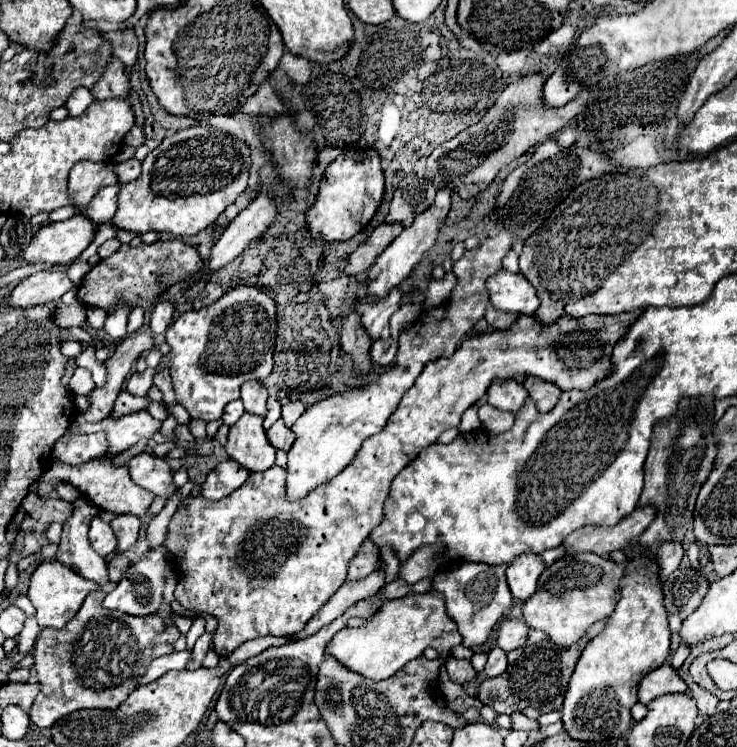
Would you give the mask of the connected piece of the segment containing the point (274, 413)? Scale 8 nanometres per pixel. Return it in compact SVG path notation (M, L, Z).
M269 398L269 400L267 400L267 410L269 410L269 412L267 412L267 416L265 416L263 426L265 426L265 428L271 428L271 424L281 418L281 404L279 404L275 398Z

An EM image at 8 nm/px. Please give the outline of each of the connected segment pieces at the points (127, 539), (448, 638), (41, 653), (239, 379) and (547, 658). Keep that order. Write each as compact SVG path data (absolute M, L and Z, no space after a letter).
M121 514L121 516L115 516L113 518L111 526L113 526L113 532L115 532L117 540L119 540L117 548L119 550L127 550L139 538L141 520L139 520L139 516L133 516L133 514Z
M427 592L389 600L365 626L339 630L325 650L345 668L361 674L363 678L379 682L397 674L409 660L421 656L425 648L431 646L443 654L447 648L451 650L459 642L461 634L457 632L457 624L445 614L445 602L441 602L441 594Z
M103 591L90 592L81 610L75 614L75 618L65 628L41 630L41 634L37 636L33 658L35 658L35 670L37 670L41 690L29 714L31 714L31 722L37 724L39 728L51 728L57 720L61 720L63 716L75 710L83 710L83 708L113 710L117 708L121 702L125 702L125 698L135 688L139 688L137 680L145 674L151 660L175 652L173 644L153 644L153 638L167 628L165 620L159 614L139 618L139 616L129 616L123 612L109 612L101 606L105 596L106 593Z
M235 286L225 292L217 302L207 308L191 310L181 314L165 332L165 340L171 346L173 364L171 380L175 386L177 402L191 414L191 418L217 420L223 414L223 408L239 398L239 388L247 380L265 380L273 370L273 350L277 338L277 308L273 296L261 292L253 286Z
M549 638L539 644L529 644L525 652L509 666L511 670L507 668L505 674L481 682L479 700L499 714L511 714L515 710L525 708L535 708L539 714L561 710L571 674L577 666L577 658L581 656L581 650L585 648L587 642L589 638L581 638L577 644L569 648L557 648Z

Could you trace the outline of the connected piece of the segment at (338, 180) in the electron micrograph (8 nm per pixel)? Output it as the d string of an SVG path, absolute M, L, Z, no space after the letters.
M371 150L371 158L365 152L357 152L355 156L337 156L337 160L327 166L317 200L305 214L311 236L325 242L353 238L373 218L383 198L383 190L385 180L377 150Z

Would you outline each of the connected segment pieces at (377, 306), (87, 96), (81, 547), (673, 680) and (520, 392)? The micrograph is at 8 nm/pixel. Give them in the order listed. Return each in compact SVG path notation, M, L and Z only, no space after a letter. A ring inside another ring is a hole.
M393 288L391 294L383 300L371 302L371 300L361 300L357 304L357 310L361 314L361 322L367 328L371 340L389 338L389 318L399 310L401 306L401 290Z
M77 88L77 90L73 90L73 94L69 96L69 100L65 102L65 108L69 110L69 116L81 116L91 102L93 102L91 92L85 90L85 88Z
M77 498L73 502L73 514L63 526L63 536L59 542L57 560L65 562L65 566L73 568L83 578L95 582L109 582L105 558L99 556L89 542L89 522L97 516L97 508L91 506L85 498Z
M661 666L659 670L653 670L647 674L639 684L639 702L651 704L655 698L665 694L687 694L687 684L679 678L679 674L669 666Z
M509 378L509 380L493 380L487 390L487 402L499 410L511 410L517 412L527 398L527 390L521 382Z

